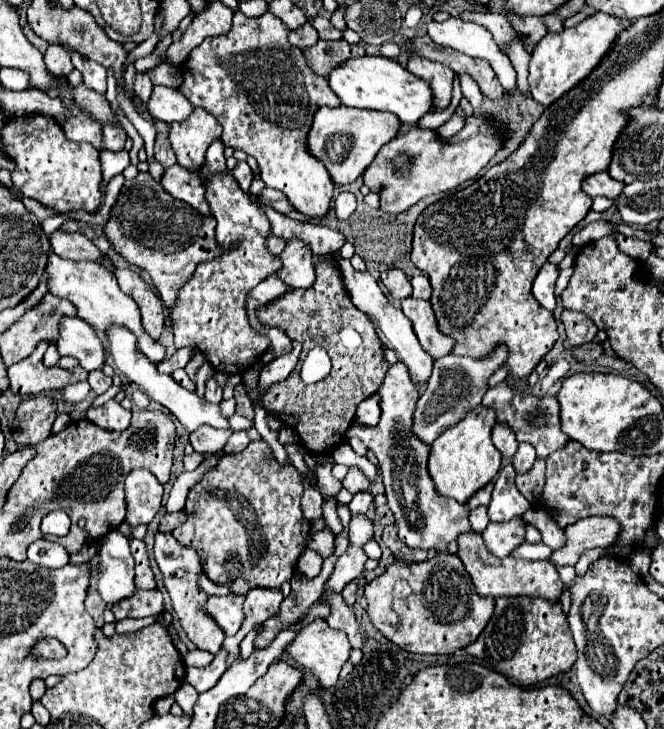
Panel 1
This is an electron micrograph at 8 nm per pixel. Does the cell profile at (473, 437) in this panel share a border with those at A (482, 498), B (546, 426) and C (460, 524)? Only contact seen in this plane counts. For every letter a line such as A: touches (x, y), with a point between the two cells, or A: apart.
A: touches (478, 490)
B: touches (490, 409)
C: touches (434, 487)

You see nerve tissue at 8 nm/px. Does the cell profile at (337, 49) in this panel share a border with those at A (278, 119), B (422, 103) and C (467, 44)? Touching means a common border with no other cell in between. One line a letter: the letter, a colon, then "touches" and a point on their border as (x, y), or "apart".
A: touches (311, 65)
B: touches (343, 61)
C: apart

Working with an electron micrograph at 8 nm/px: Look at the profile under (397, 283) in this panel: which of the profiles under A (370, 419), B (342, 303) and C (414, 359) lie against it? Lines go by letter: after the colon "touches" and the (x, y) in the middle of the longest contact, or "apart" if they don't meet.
A: apart
B: apart
C: touches (383, 289)

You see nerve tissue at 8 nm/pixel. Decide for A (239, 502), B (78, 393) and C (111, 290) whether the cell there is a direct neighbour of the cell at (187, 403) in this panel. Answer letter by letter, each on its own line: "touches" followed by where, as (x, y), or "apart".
A: apart
B: apart
C: touches (137, 340)

